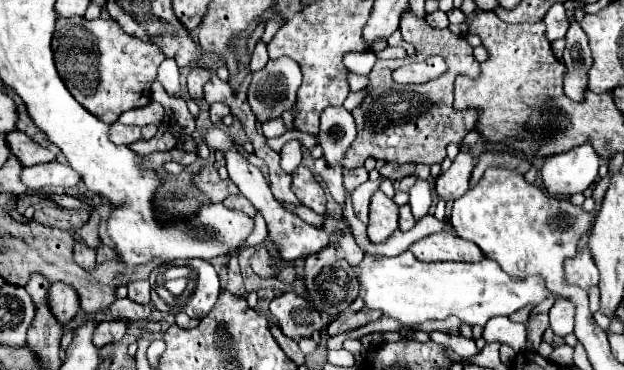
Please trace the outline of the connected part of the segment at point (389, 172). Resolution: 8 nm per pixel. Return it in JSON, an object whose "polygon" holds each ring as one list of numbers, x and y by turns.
{"polygon":[[386,163,384,167,380,167,380,175,390,179,394,189,398,191,398,185,400,185,400,179,404,179,406,175,414,175,414,169,416,165,414,163,404,163,404,165,394,165,394,163]]}

